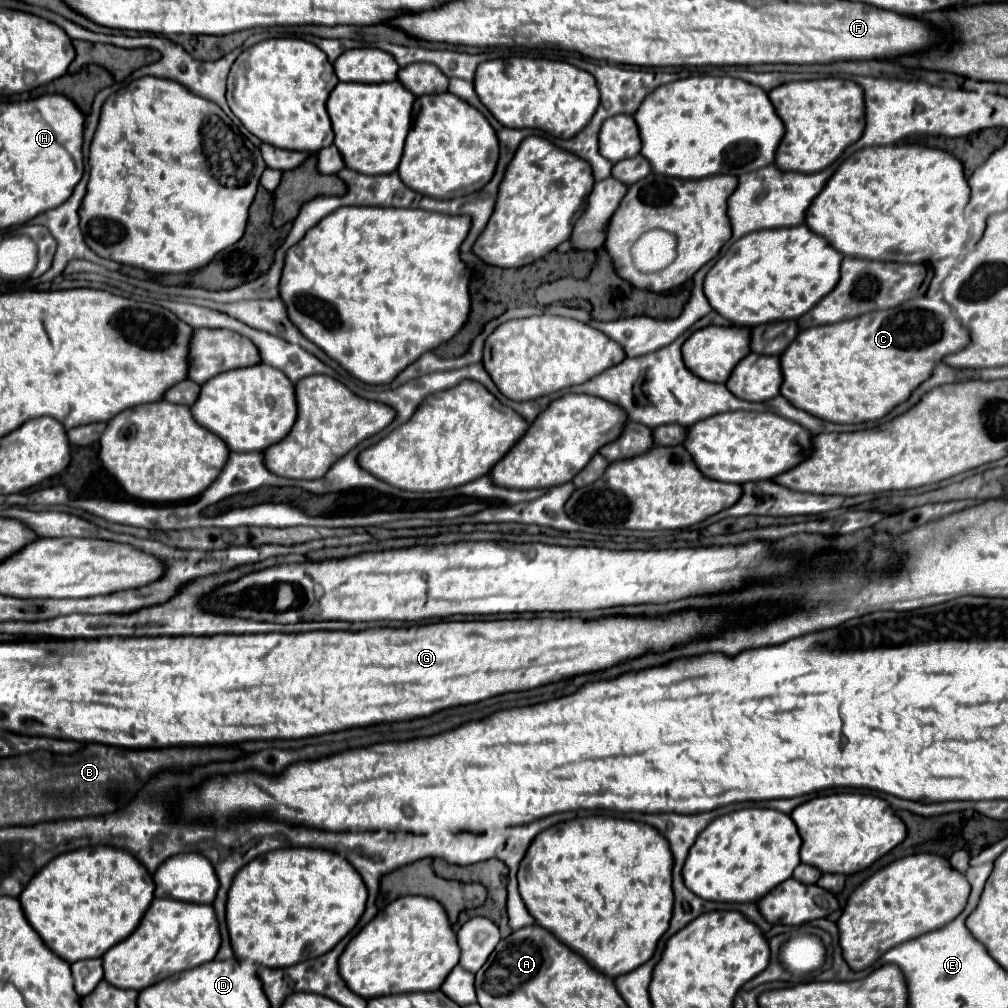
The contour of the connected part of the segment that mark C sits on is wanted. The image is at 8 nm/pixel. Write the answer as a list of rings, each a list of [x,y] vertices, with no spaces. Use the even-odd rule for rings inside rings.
[[[913,298],[891,310],[877,310],[853,320],[837,324],[813,326],[801,330],[797,340],[781,354],[783,384],[781,394],[799,410],[805,410],[825,422],[837,424],[861,424],[883,418],[891,408],[905,402],[911,392],[925,382],[935,364],[943,356],[959,352],[969,344],[967,328],[957,320],[953,308],[943,298]]]

